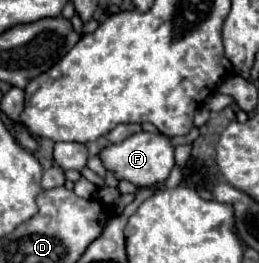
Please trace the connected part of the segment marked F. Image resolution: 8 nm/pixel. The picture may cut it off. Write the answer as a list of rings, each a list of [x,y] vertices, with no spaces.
[[[137,132],[127,140],[123,140],[121,144],[113,144],[101,150],[99,156],[105,168],[115,172],[119,180],[129,180],[141,188],[167,180],[171,168],[175,166],[175,146],[171,144],[171,138],[165,134],[153,134],[153,132]]]

